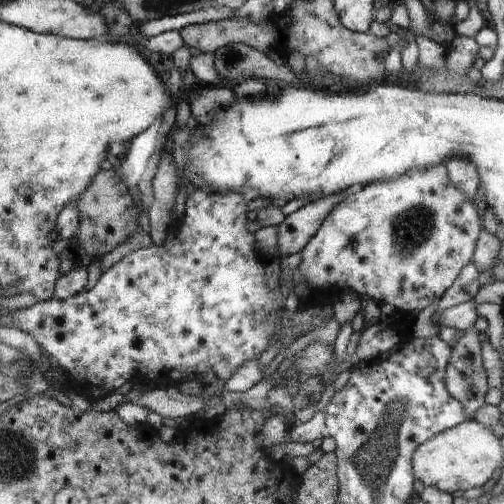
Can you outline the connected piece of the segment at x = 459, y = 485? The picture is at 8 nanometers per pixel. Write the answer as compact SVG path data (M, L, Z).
M470 418L460 425L446 429L430 441L426 441L416 454L413 462L417 477L425 486L436 486L444 492L458 492L468 488L480 488L490 480L490 476L502 466L502 446L494 434L490 434L483 424Z

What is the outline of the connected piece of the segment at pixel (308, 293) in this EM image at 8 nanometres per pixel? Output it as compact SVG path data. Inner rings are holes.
M444 164L438 165L429 169L426 169L425 171L408 171L406 174L399 176L398 178L383 182L383 183L374 183L372 185L366 185L361 191L358 191L356 194L351 194L349 197L346 197L345 200L341 200L338 204L334 205L334 208L330 211L330 214L328 218L324 219L324 222L321 222L320 228L318 229L318 232L308 241L308 244L300 251L300 263L297 266L297 281L295 282L296 285L302 286L302 290L299 290L299 294L301 297L298 297L295 293L294 296L298 298L298 306L297 307L306 307L309 306L318 306L320 303L314 303L313 302L313 294L314 292L322 292L322 282L324 282L324 288L332 288L334 292L344 292L344 291L352 291L353 293L356 293L362 300L365 299L372 299L377 304L392 304L392 306L395 306L395 308L402 312L412 312L412 311L418 311L420 312L423 308L426 308L426 306L430 306L432 302L436 302L436 299L440 299L450 288L453 286L453 282L457 280L457 278L461 274L461 270L468 264L473 262L473 256L474 251L476 248L476 243L478 240L478 237L480 236L480 230L482 230L482 222L480 222L480 218L478 218L478 210L476 210L476 206L472 204L472 202L468 202L468 198L466 198L466 194L460 190L460 188L456 188L456 184L452 182L449 178L449 173L447 168Z

